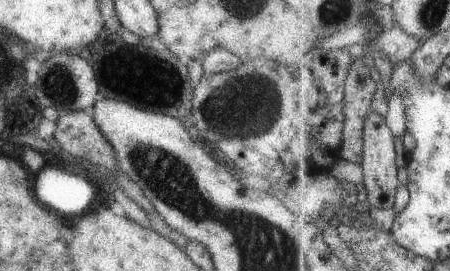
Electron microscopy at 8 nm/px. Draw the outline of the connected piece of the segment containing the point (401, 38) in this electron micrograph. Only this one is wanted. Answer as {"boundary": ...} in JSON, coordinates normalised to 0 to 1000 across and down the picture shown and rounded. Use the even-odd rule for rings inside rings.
{"boundary":[[[880,92],[880,103],[853,114],[809,177],[813,192],[827,199],[833,185],[860,199],[876,251],[913,218],[942,155],[947,151],[936,151],[929,137],[907,125],[893,100]]]}

